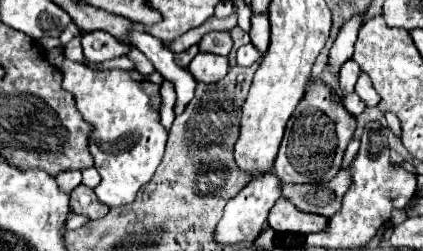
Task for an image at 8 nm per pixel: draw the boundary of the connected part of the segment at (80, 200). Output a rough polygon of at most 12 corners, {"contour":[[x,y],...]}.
{"contour":[[84,184],[72,190],[74,214],[90,220],[106,216],[110,208],[98,202],[94,190]]}

